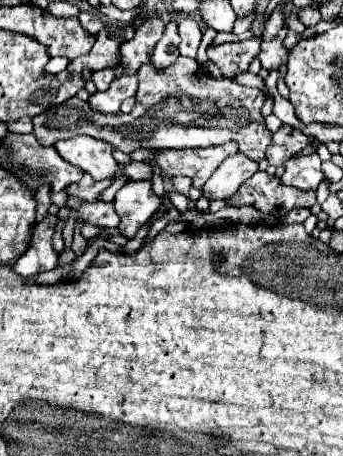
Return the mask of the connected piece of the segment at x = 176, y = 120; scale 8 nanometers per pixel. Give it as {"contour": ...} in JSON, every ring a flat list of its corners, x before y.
{"contour":[[178,57,174,65,156,71,152,65,142,65,138,71,140,87,134,109,124,115,104,115,92,111,86,101,72,97,62,105,32,117,34,137,48,147,60,139,88,135,110,143,114,149,132,153,140,147,152,149,184,149,184,147,214,147,228,141,238,143,238,151,254,161,264,159,264,151,272,141,272,133,264,127,260,115,266,95,258,89,244,87,232,79,212,79,204,69,188,57]]}

